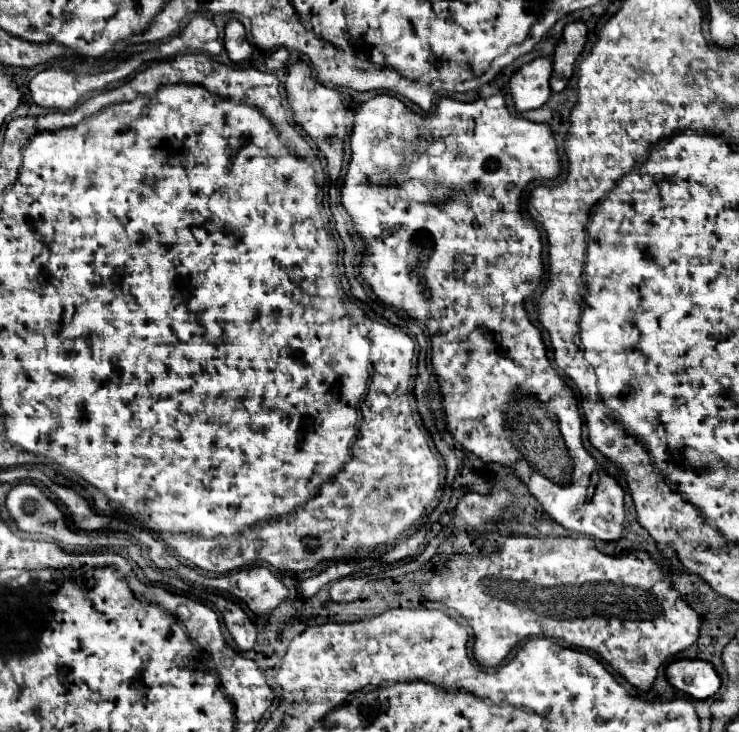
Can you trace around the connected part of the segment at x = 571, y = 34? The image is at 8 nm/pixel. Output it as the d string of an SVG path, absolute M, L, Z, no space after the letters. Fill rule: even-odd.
M574 22L564 28L564 36L558 40L552 54L552 78L550 78L552 92L562 92L566 88L574 70L574 62L584 48L584 42L586 42L586 26L582 22Z

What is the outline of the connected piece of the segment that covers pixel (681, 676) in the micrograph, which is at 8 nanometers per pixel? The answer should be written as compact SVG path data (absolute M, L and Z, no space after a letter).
M674 660L666 666L666 680L694 700L706 700L720 688L720 678L712 664L704 660Z

